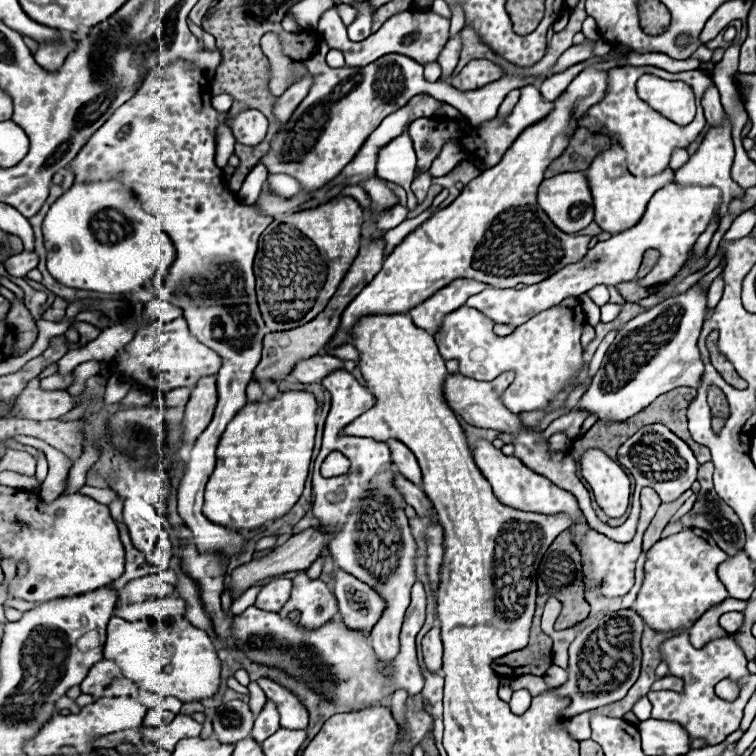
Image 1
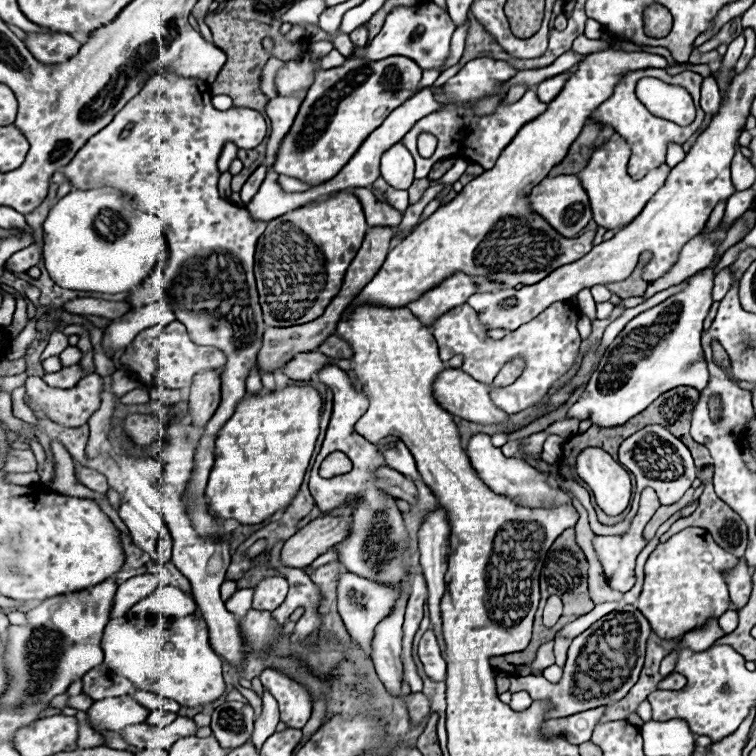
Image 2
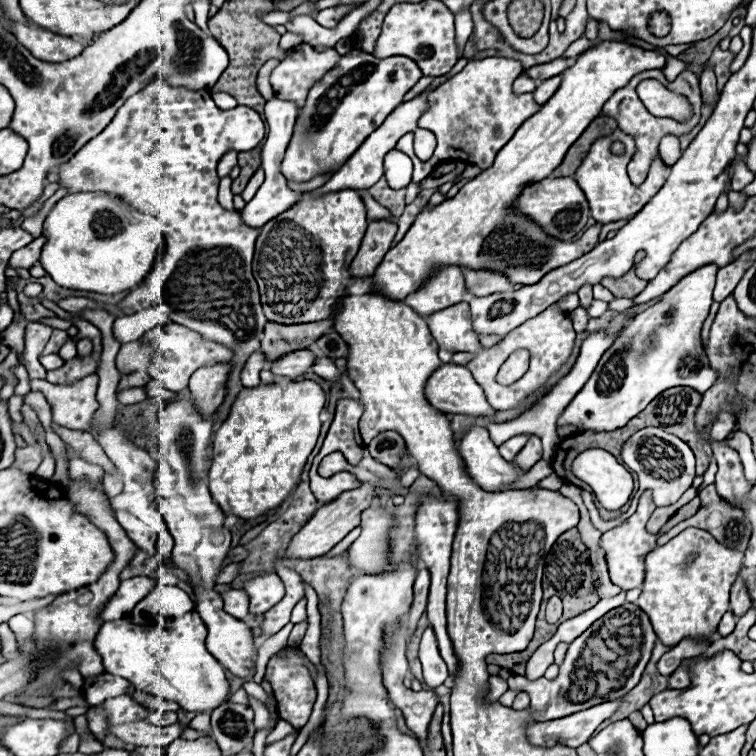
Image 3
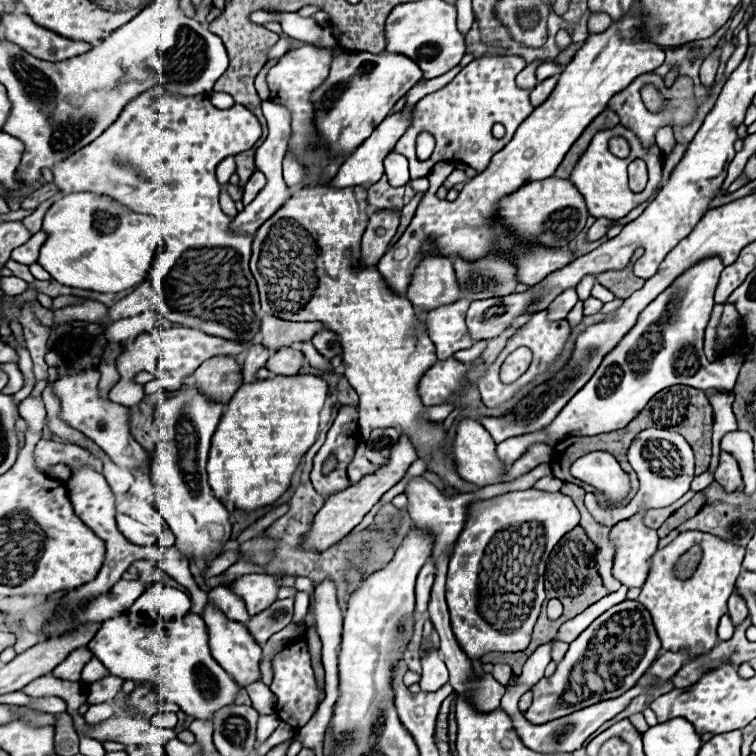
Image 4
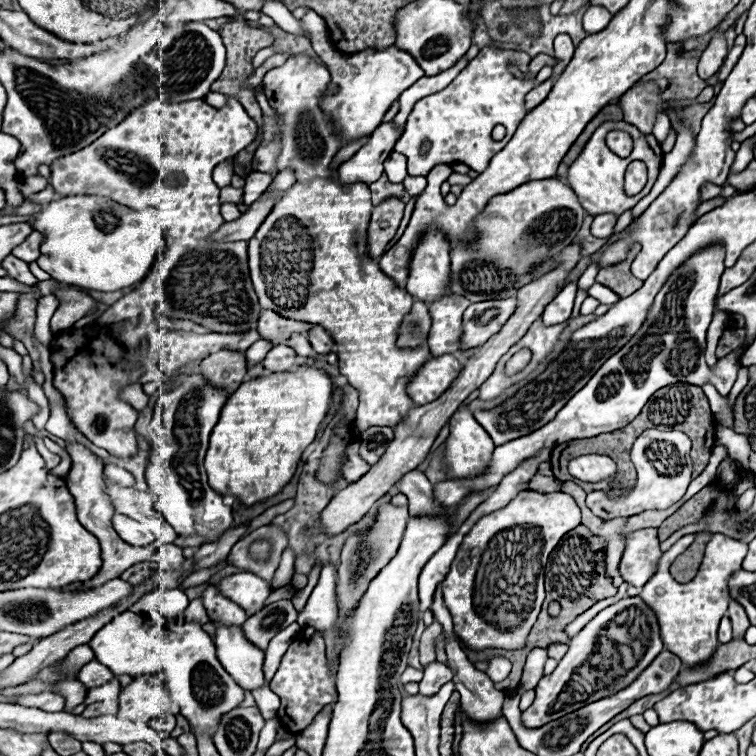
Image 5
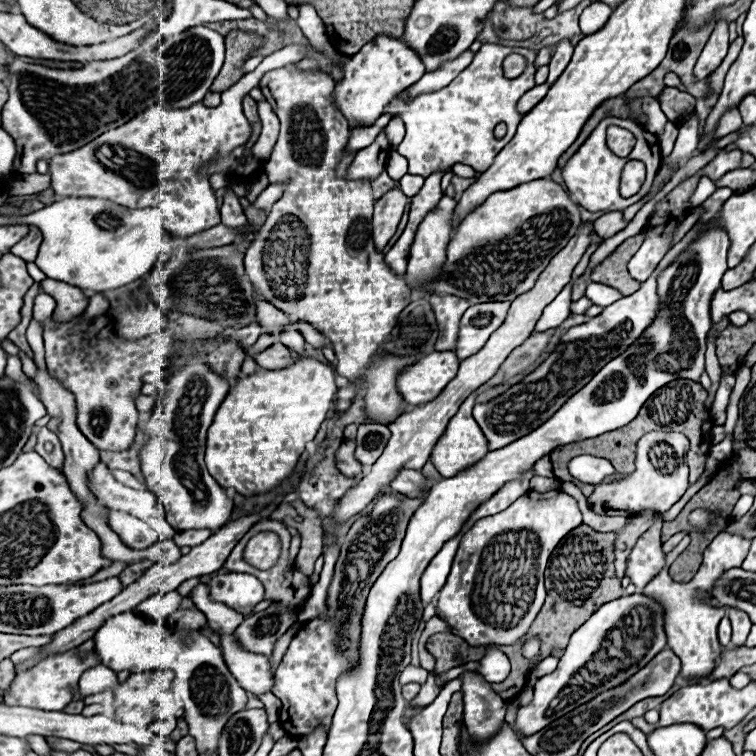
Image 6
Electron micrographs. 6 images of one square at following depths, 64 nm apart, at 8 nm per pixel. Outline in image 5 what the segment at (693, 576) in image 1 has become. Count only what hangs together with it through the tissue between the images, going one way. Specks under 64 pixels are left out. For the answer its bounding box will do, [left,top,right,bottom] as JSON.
[640,534,748,668]

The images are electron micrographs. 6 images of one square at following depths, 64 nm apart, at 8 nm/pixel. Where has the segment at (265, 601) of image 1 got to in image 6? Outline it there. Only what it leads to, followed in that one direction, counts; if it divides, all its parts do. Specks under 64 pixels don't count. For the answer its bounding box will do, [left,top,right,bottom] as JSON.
[210,572,264,616]

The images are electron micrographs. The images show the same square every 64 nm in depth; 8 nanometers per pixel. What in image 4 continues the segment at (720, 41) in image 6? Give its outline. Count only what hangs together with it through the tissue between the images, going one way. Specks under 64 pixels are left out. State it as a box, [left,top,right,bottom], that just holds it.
[700,48,720,90]

